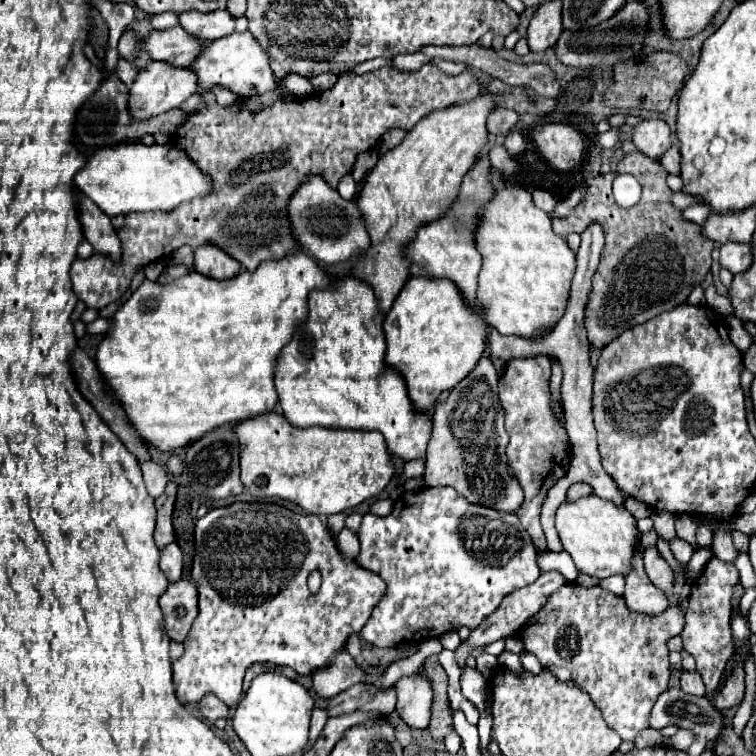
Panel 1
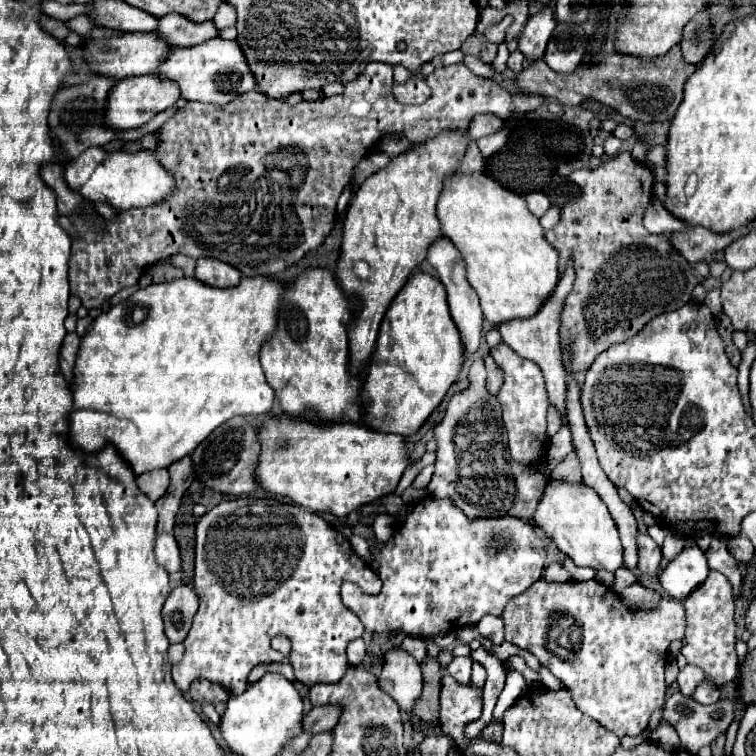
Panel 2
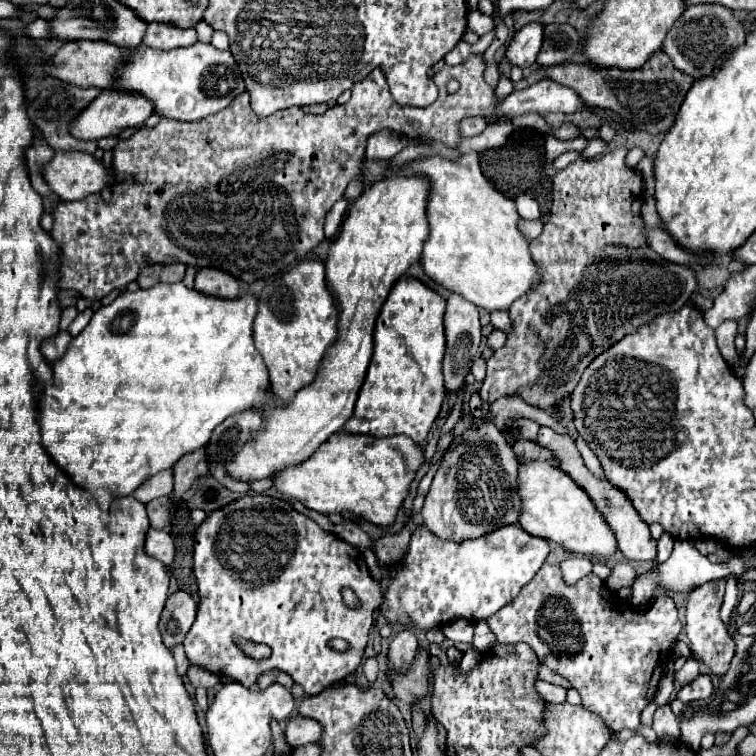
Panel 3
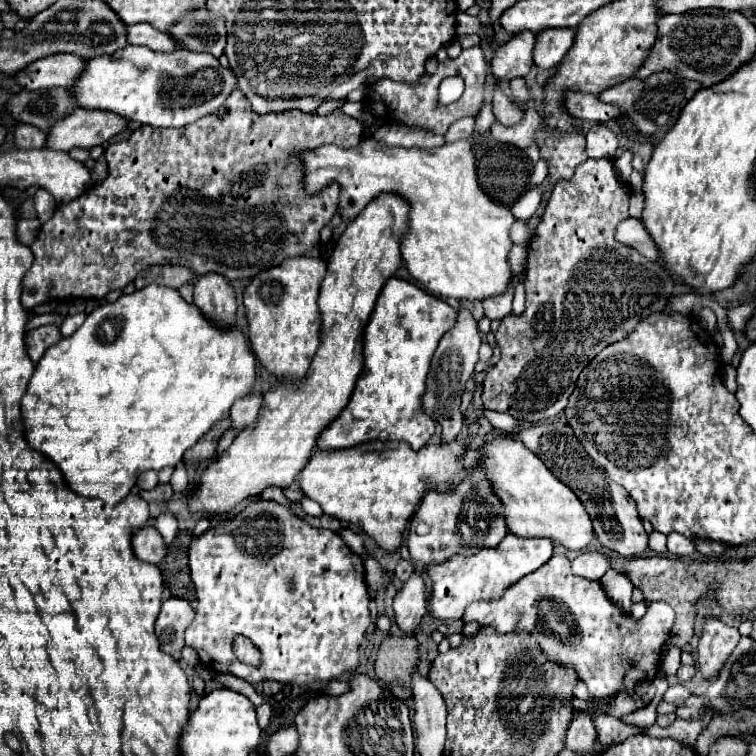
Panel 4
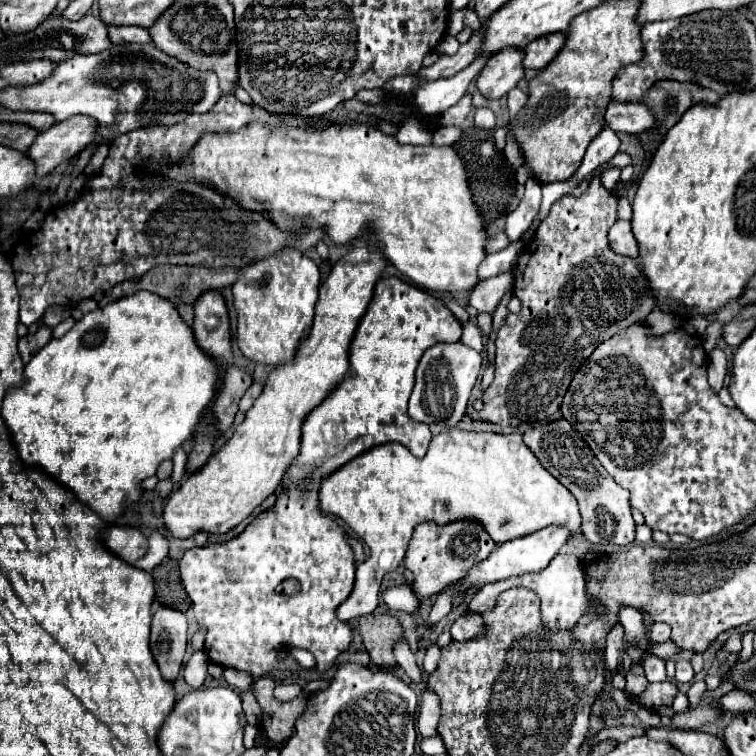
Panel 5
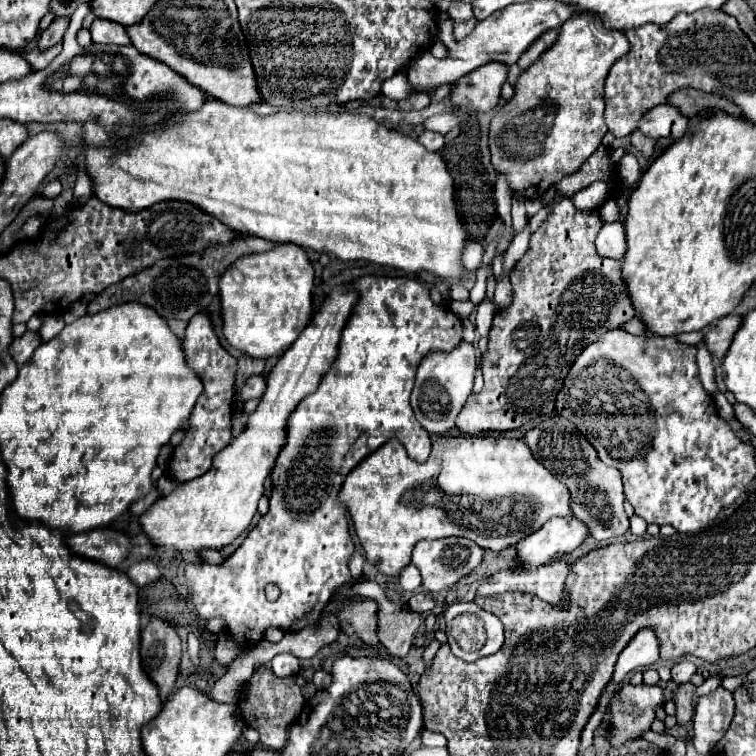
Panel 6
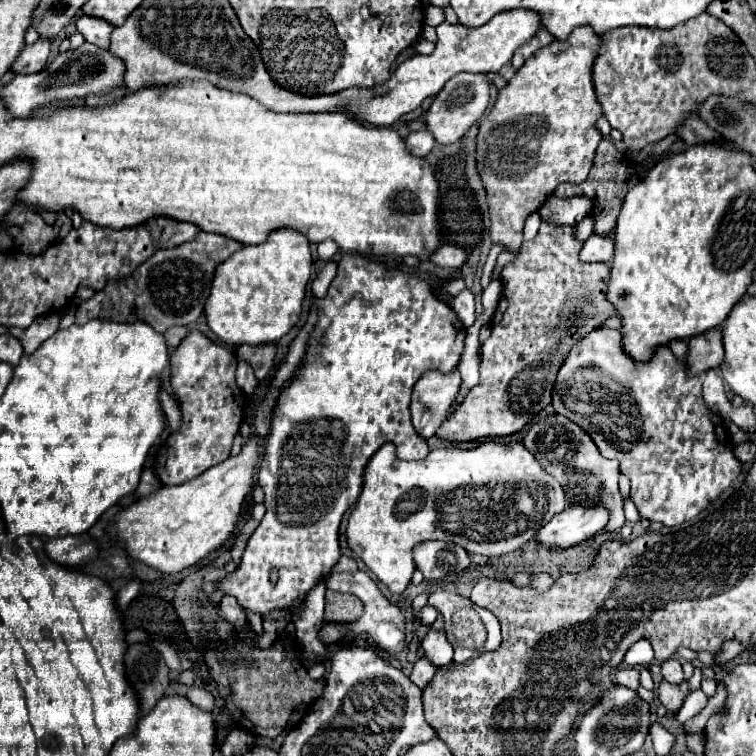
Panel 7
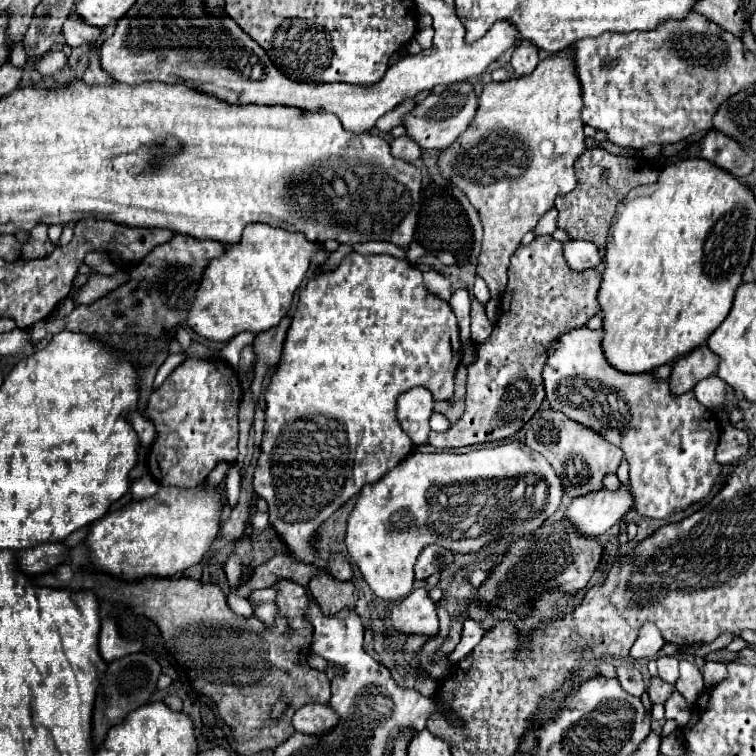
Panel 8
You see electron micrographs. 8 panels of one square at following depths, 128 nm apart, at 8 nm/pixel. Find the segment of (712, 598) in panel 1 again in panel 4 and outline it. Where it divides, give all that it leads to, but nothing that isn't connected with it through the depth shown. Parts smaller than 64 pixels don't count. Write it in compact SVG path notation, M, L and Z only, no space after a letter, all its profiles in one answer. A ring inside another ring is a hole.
M706 616L698 638L698 670L704 680L712 680L726 664L726 656L736 648L740 640L738 628L730 628L716 616Z

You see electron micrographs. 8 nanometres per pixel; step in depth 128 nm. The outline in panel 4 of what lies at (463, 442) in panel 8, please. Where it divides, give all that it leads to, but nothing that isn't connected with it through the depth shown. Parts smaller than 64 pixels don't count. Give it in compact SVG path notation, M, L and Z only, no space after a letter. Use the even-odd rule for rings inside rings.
M586 160L578 164L570 180L554 184L544 216L536 226L526 262L526 310L518 318L504 318L500 324L500 360L486 370L482 404L486 410L506 412L522 422L554 418L568 404L578 374L606 346L624 340L640 320L654 312L664 312L678 280L658 262L646 260L634 248L614 240L616 226L630 218L630 194L614 172L612 160Z

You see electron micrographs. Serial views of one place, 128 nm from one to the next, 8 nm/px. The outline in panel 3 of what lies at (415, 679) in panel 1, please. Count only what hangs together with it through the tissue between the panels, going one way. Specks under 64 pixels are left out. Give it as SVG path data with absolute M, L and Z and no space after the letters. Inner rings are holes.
M406 628L406 630L398 632L396 638L390 642L390 648L388 648L388 666L394 672L406 670L406 668L410 668L416 652L418 652L416 636L412 634L410 628Z

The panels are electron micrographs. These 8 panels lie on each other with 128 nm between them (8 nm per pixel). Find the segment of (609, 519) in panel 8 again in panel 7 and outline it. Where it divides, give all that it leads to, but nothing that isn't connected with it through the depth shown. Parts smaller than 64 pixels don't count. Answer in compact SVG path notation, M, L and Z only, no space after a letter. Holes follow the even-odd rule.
M572 506L568 510L558 512L558 516L554 516L546 526L538 530L536 544L548 550L570 548L602 532L606 522L608 522L608 512L602 506L598 508Z

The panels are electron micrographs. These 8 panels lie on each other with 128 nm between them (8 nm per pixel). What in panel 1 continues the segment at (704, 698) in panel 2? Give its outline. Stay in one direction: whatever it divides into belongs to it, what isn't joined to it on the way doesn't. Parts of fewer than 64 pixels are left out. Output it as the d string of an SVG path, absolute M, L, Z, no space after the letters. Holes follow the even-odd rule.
M734 664L726 682L714 696L714 706L724 712L734 706L740 706L744 700L744 664Z

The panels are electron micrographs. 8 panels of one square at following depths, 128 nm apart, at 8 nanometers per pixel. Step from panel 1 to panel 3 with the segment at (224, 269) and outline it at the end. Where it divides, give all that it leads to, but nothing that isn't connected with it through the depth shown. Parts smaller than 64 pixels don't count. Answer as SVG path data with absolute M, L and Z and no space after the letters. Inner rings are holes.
M220 268L198 270L194 288L198 288L204 294L212 294L220 298L236 298L240 292L238 280L234 280L234 276L230 276L228 272L222 272Z

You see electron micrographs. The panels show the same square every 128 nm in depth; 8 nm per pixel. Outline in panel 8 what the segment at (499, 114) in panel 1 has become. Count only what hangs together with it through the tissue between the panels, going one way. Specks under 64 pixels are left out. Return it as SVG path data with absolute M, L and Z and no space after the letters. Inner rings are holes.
M410 136L396 138L390 146L392 146L392 154L396 158L404 158L408 162L414 162L422 154L422 148L418 148L418 144L414 144L414 140L410 140Z

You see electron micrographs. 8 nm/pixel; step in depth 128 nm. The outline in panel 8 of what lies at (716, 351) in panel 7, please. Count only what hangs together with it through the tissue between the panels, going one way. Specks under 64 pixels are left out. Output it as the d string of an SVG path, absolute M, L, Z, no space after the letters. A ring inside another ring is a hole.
M698 346L686 356L680 356L674 362L672 376L670 376L670 388L672 394L682 394L692 390L700 380L716 374L720 358L706 346Z

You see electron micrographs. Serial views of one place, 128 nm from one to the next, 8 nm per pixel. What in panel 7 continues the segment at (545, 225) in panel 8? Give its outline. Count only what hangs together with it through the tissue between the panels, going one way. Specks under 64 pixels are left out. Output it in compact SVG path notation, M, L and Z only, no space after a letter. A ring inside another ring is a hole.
M552 196L540 208L540 216L556 224L578 224L582 218L586 218L592 212L592 206L594 204L590 204L586 196L574 196L574 200L560 200Z

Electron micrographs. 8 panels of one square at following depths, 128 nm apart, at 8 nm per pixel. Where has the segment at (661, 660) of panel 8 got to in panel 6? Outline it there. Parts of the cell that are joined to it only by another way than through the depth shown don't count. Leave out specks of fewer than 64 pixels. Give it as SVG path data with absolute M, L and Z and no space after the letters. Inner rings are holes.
M686 660L676 662L676 664L672 666L672 680L674 680L676 684L686 684L694 672L696 672L696 666L694 666L692 662L686 662Z

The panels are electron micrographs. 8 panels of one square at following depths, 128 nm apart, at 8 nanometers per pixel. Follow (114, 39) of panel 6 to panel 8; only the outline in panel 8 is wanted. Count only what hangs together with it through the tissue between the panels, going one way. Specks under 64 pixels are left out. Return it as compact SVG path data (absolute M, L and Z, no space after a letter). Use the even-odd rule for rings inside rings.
M68 18L66 24L62 26L62 32L64 32L66 44L72 48L90 44L90 42L102 42L102 30L86 24L80 18Z

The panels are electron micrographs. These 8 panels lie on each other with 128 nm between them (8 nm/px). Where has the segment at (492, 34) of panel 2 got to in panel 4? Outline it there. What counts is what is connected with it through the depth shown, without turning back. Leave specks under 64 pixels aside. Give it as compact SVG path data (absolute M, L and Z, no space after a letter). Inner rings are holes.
M458 12L458 24L456 24L458 34L478 34L484 28L486 26L476 16L468 16L466 12Z

